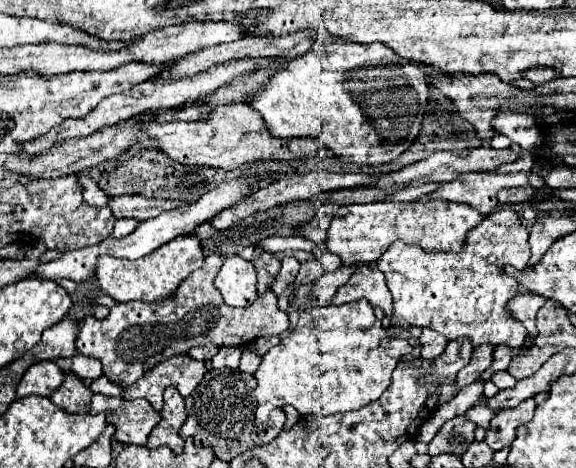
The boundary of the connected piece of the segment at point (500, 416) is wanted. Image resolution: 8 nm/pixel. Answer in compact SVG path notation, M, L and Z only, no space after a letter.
M533 398L521 402L517 408L507 408L507 410L495 412L495 416L487 428L485 442L493 450L501 450L505 446L511 446L517 426L531 420L533 412L535 412L535 400Z

